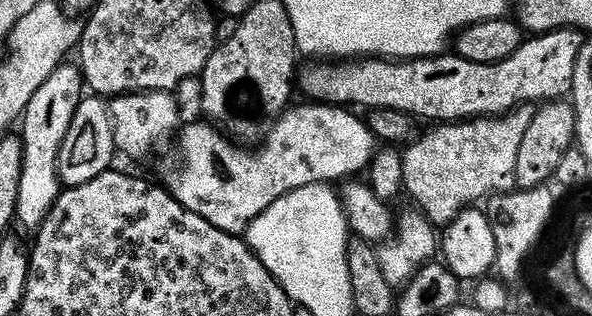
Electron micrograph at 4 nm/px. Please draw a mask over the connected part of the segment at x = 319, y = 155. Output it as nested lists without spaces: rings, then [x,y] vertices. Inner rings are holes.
[[[303,101],[300,107],[295,106],[288,106],[287,110],[282,111],[268,126],[266,135],[256,146],[260,147],[256,149],[255,155],[243,148],[246,146],[232,141],[218,126],[210,122],[184,122],[177,135],[179,169],[169,172],[165,180],[165,186],[171,196],[181,205],[185,205],[185,209],[205,217],[209,225],[217,225],[217,229],[230,235],[242,236],[249,224],[285,193],[301,189],[310,183],[330,184],[331,179],[343,181],[354,176],[351,175],[354,171],[362,172],[368,166],[377,150],[377,140],[371,134],[366,122],[360,116],[358,119],[354,115],[356,114],[354,110],[343,105],[318,101]]]

